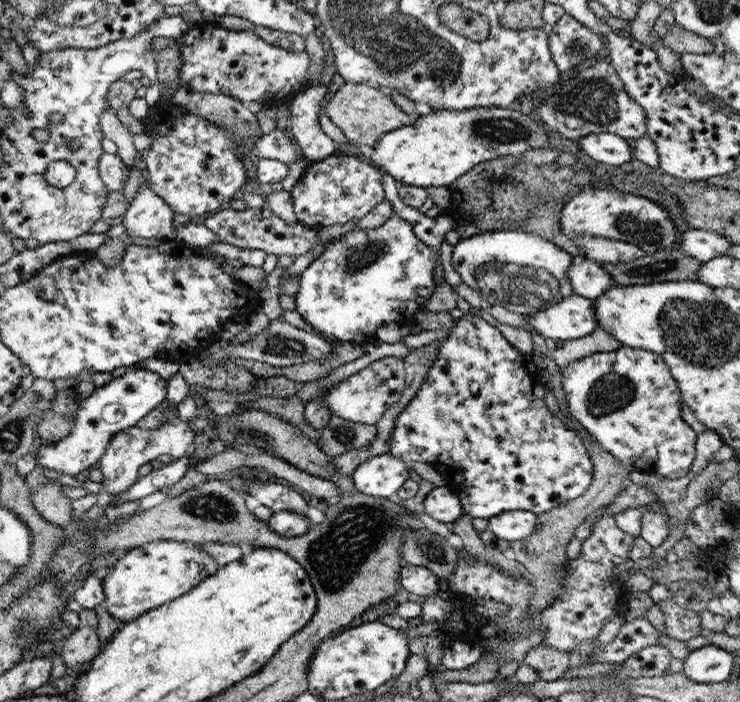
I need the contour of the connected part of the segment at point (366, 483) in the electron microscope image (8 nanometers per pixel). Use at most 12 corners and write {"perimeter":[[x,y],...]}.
{"perimeter":[[385,453],[360,464],[354,487],[393,498],[409,480],[409,464]]}

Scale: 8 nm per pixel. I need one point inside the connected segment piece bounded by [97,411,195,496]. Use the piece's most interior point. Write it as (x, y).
(131, 448)

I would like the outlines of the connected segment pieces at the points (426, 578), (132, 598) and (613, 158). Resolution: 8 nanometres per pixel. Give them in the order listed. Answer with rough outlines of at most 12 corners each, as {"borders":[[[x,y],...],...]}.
{"borders":[[[400,567],[400,585],[414,595],[438,594],[440,578],[426,567]],[[201,545],[136,547],[102,579],[120,622],[186,595],[221,565]],[[610,132],[578,144],[590,158],[621,166],[634,157],[626,139]]]}

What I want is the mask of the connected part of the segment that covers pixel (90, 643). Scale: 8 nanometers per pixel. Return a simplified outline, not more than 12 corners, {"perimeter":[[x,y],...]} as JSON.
{"perimeter":[[79,626],[59,656],[68,669],[101,651],[97,628]]}

